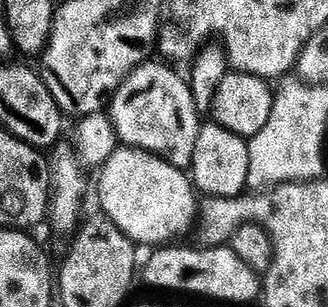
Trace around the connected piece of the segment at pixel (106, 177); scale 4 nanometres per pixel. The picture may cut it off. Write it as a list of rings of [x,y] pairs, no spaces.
[[[127,146],[117,147],[114,154],[99,169],[100,176],[100,204],[103,215],[112,220],[132,239],[133,244],[143,246],[164,246],[169,242],[176,242],[179,236],[193,231],[198,220],[198,193],[190,179],[189,173],[183,168],[176,168],[166,163],[160,156],[152,152],[144,152],[141,148]]]

